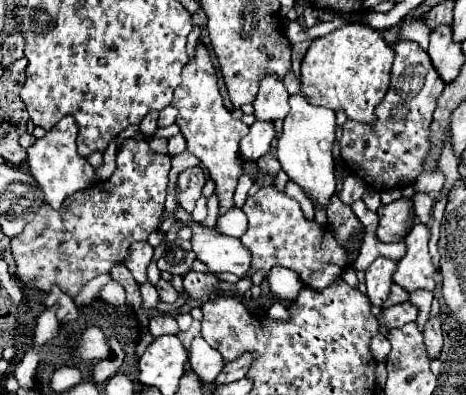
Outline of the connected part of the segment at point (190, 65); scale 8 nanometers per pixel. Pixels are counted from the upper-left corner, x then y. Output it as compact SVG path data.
M203 42L197 44L195 56L183 66L181 84L175 90L171 106L179 110L177 124L187 140L187 150L203 162L203 166L209 170L209 176L217 184L215 192L219 196L219 214L223 214L233 206L233 190L237 186L239 174L243 172L243 162L239 156L239 140L249 132L249 126L233 118L233 114L225 108L217 84L217 70Z

